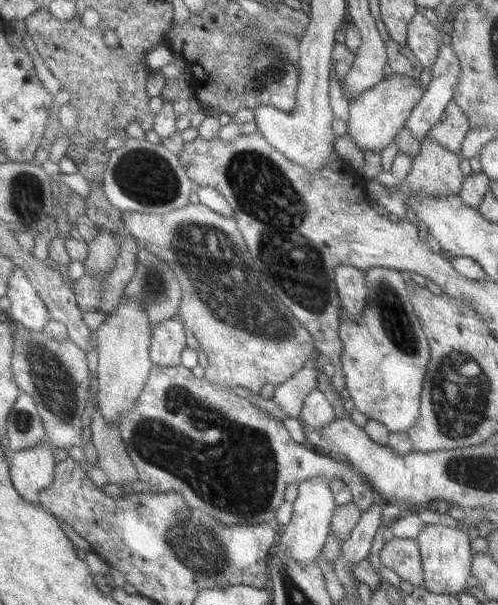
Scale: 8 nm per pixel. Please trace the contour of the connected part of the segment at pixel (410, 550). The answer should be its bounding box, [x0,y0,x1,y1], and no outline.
[379,538,424,588]

